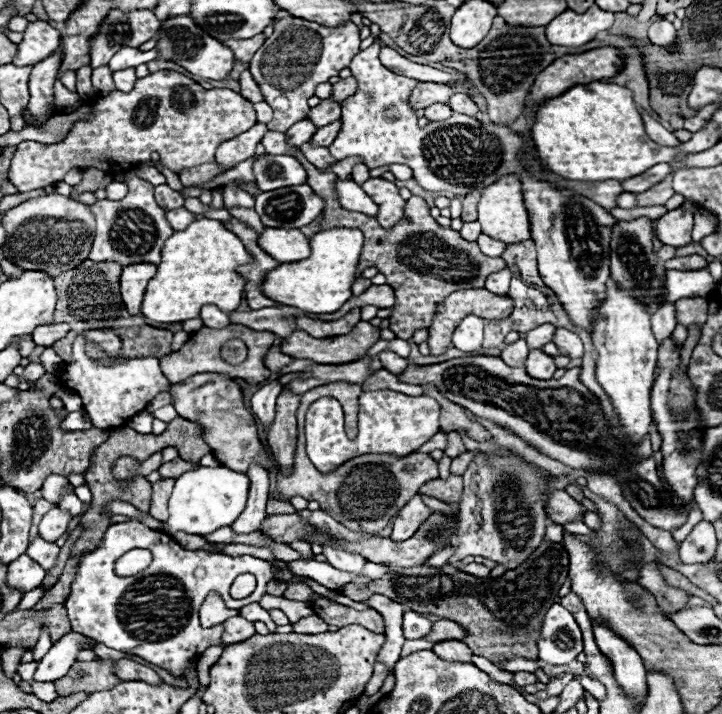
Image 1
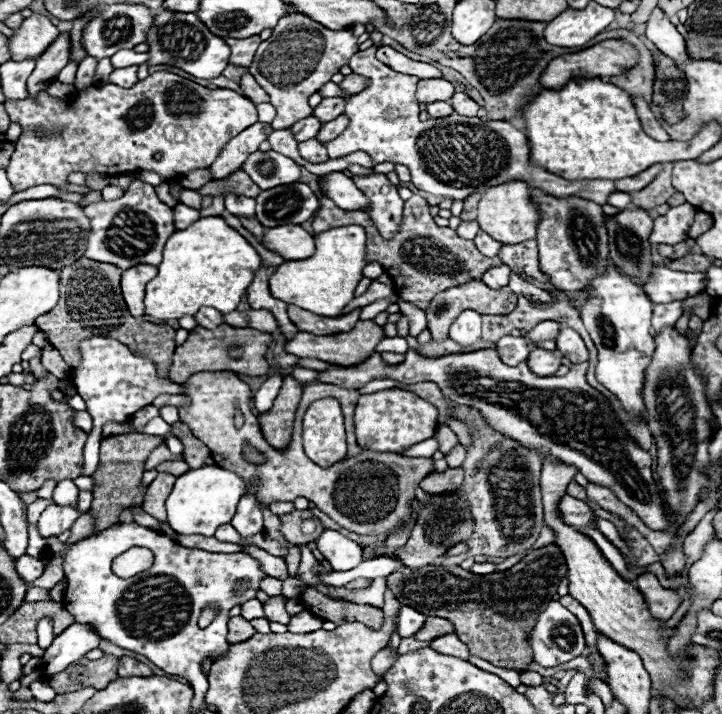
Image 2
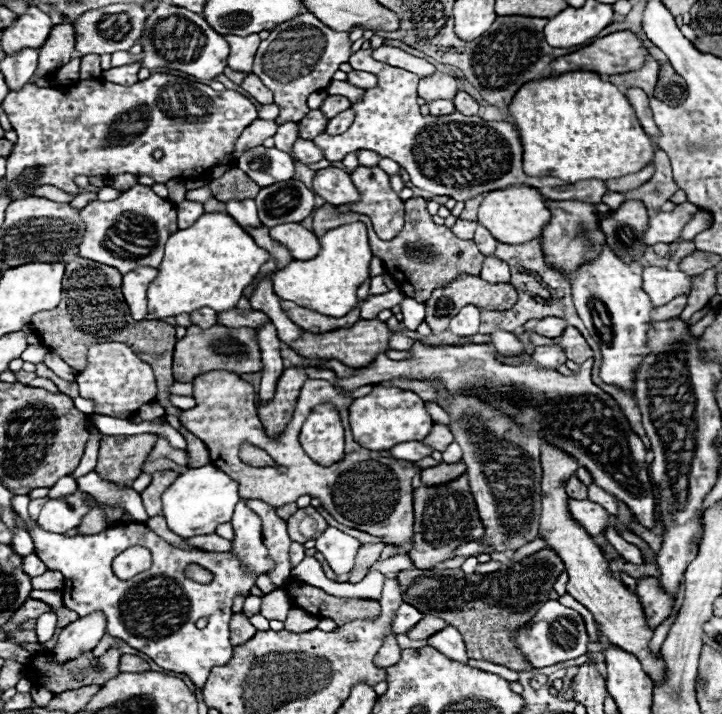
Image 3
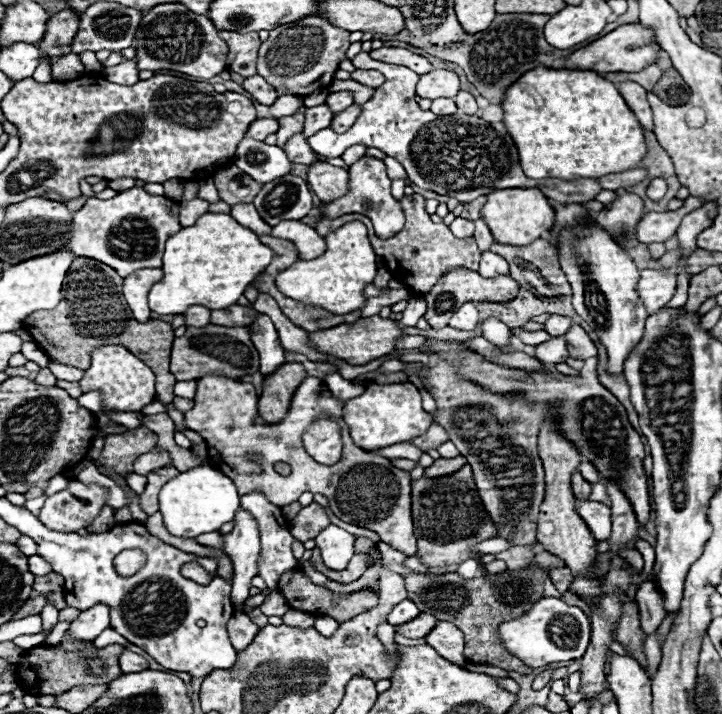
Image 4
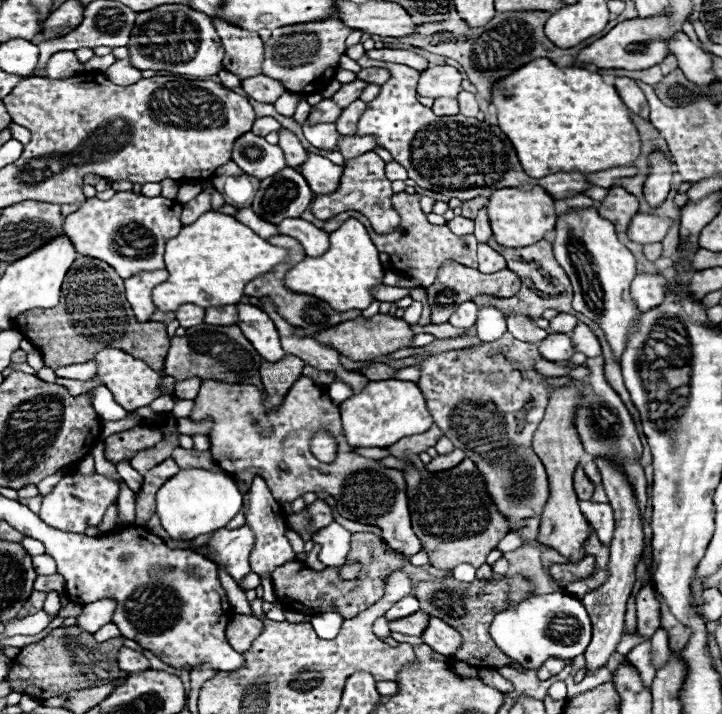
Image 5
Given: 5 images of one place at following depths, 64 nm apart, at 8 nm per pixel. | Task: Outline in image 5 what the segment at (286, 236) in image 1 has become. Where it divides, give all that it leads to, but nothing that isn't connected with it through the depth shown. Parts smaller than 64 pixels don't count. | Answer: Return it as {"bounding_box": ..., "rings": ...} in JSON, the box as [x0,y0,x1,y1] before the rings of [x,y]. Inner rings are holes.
{"bounding_box":[278,218,330,256],"rings":[[[302,218],[282,220],[278,224],[278,230],[280,230],[280,234],[300,240],[300,244],[306,250],[306,256],[322,256],[330,246],[330,240],[328,240],[330,234],[324,232],[322,228],[314,226],[312,222],[302,220]]]}

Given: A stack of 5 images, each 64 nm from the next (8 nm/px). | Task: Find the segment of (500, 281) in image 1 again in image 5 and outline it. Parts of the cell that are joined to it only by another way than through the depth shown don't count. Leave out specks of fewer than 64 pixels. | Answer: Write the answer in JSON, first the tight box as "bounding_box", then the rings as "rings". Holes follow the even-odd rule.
{"bounding_box":[478,244,506,274],"rings":[[[478,244],[478,264],[480,264],[480,272],[490,274],[502,270],[506,266],[506,260],[488,244]]]}

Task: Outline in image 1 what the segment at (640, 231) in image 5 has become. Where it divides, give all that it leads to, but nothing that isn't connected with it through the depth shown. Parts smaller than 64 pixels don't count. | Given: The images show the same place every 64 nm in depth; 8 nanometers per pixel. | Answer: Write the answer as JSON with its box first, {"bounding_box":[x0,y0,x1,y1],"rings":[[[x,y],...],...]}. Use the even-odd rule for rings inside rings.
{"bounding_box":[656,206,694,248],"rings":[[[680,206],[656,220],[656,238],[666,246],[680,248],[692,242],[690,238],[692,226],[694,226],[694,214]]]}

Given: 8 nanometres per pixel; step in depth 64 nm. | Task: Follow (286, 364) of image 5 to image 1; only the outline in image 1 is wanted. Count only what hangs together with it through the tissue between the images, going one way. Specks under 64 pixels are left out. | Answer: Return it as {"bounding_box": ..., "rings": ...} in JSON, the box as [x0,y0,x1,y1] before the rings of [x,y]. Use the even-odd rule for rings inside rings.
{"bounding_box":[268,388,300,472],"rings":[[[284,388],[276,400],[276,416],[268,428],[268,448],[276,456],[276,462],[284,472],[292,468],[292,456],[296,448],[296,410],[300,394]]]}

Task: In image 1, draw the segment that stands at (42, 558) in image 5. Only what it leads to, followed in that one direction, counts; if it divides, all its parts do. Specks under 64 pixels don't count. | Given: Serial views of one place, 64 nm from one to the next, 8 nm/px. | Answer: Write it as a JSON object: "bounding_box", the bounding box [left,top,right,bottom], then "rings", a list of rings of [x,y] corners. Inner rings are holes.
{"bounding_box":[8,556,46,592],"rings":[[[20,556],[8,566],[8,586],[18,588],[22,592],[30,592],[42,584],[42,578],[46,576],[44,568],[34,562],[30,556]]]}

